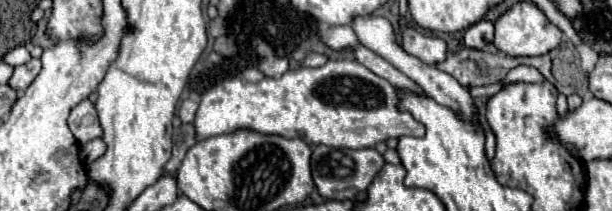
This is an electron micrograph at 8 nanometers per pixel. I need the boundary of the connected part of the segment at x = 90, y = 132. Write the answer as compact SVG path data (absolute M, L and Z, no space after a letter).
M82 100L78 106L72 108L70 118L68 118L68 126L80 144L86 144L86 142L102 136L98 112L90 100Z

